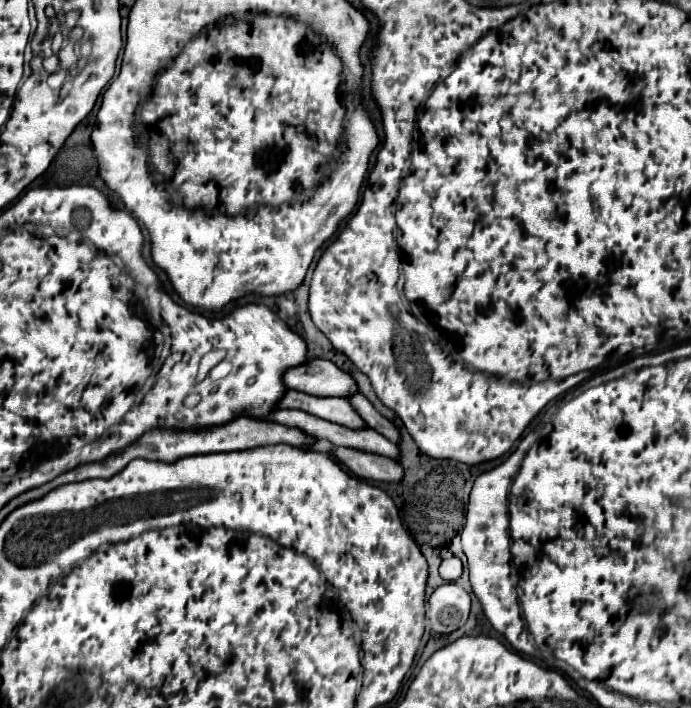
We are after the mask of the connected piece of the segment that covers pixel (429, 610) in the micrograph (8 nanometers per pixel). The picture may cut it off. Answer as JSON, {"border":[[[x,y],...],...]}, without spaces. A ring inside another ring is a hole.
{"border":[[[446,582],[434,590],[426,602],[426,618],[438,634],[450,634],[464,626],[470,612],[470,596],[454,582]]]}

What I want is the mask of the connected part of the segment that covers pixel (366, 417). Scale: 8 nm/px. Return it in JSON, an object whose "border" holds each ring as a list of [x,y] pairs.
{"border":[[[360,392],[350,394],[350,396],[348,396],[348,402],[354,406],[354,410],[358,412],[358,416],[366,422],[366,426],[370,426],[372,430],[380,432],[382,436],[386,436],[386,438],[392,440],[392,442],[398,442],[398,440],[400,440],[398,430],[394,428],[394,424],[388,422],[384,416],[380,416],[380,414],[376,412],[376,408],[374,408]]]}

